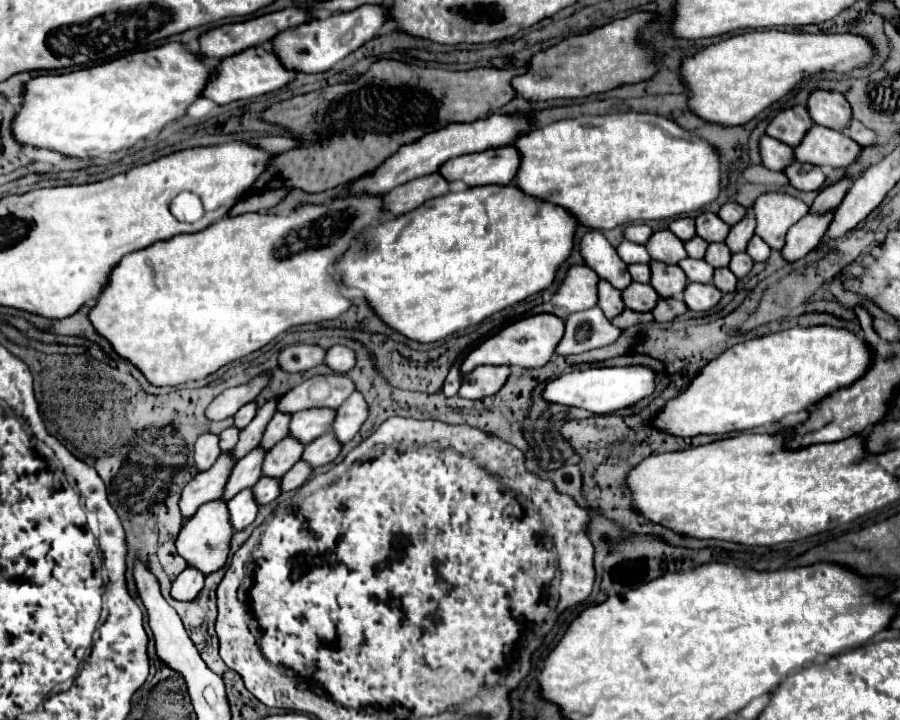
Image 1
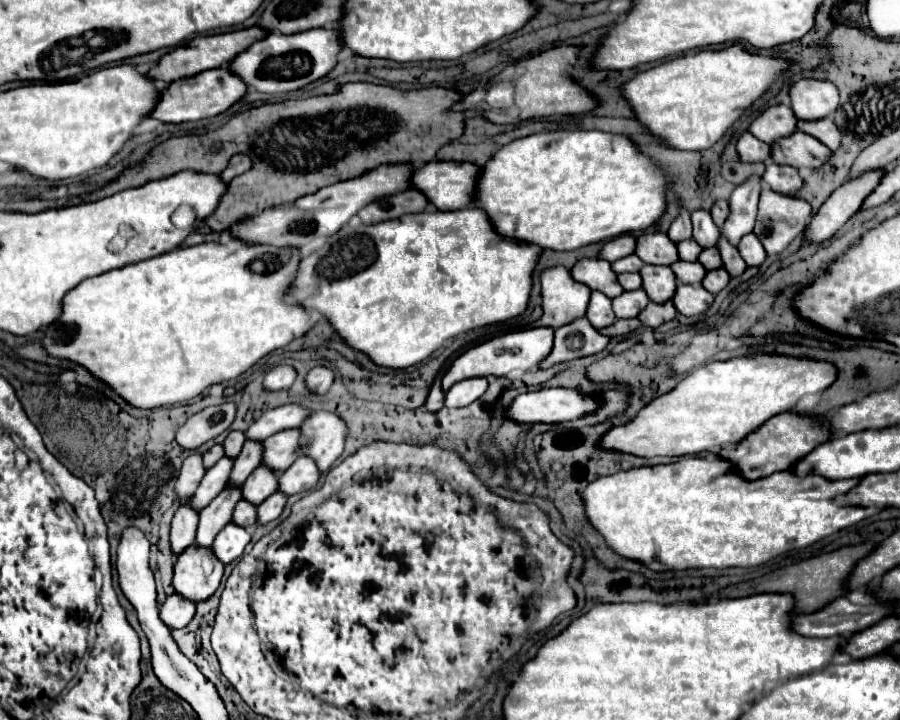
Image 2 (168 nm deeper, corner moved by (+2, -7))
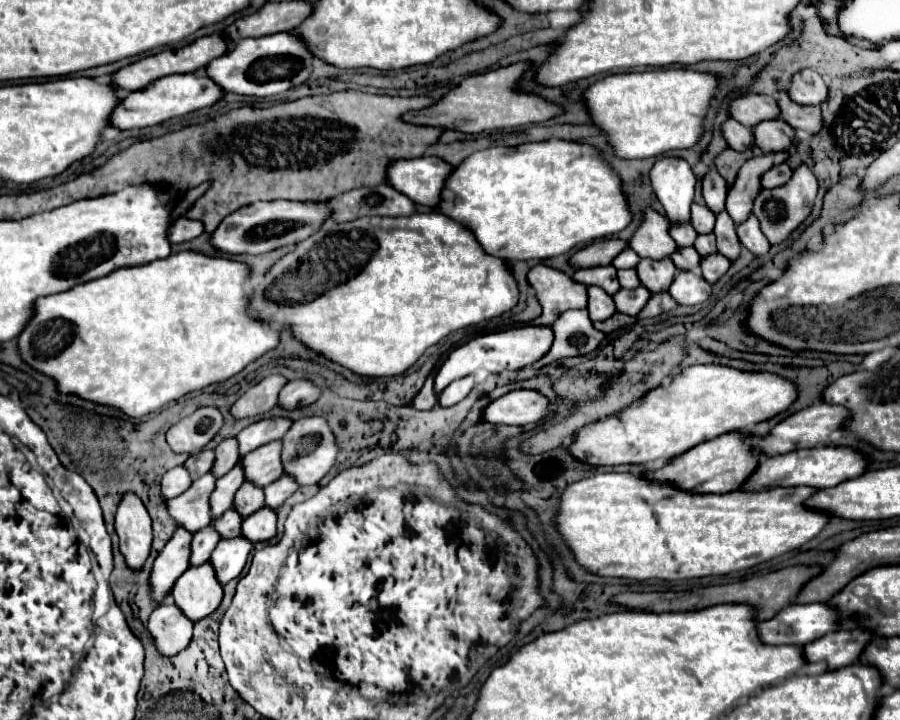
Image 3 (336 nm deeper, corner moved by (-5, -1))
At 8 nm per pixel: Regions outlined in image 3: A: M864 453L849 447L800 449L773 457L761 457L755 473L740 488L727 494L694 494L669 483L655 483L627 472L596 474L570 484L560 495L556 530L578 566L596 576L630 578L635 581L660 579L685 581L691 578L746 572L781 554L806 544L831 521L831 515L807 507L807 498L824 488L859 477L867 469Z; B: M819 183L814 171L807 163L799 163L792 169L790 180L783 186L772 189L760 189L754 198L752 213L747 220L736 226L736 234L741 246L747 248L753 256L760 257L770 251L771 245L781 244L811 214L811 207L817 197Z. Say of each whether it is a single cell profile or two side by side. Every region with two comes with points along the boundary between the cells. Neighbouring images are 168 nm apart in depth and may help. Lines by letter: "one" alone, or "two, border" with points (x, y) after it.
A: two, border (739, 489), (756, 491), (774, 486), (805, 485), (813, 487), (816, 491)
B: two, border (753, 212), (758, 220), (763, 236), (770, 245)

